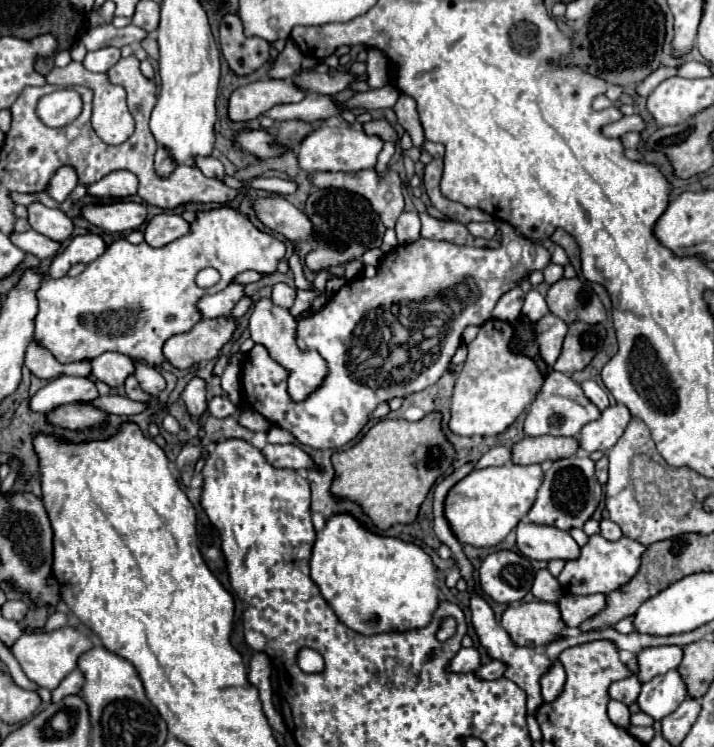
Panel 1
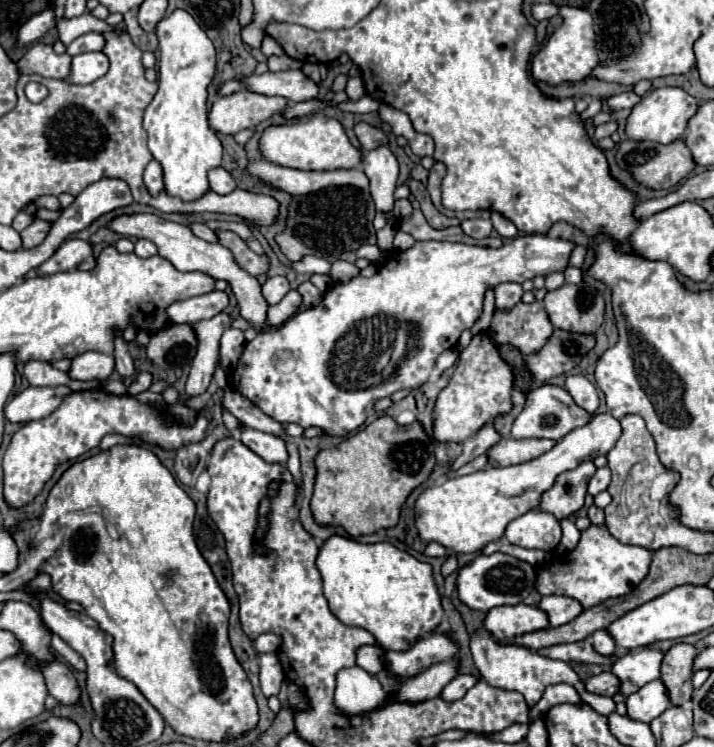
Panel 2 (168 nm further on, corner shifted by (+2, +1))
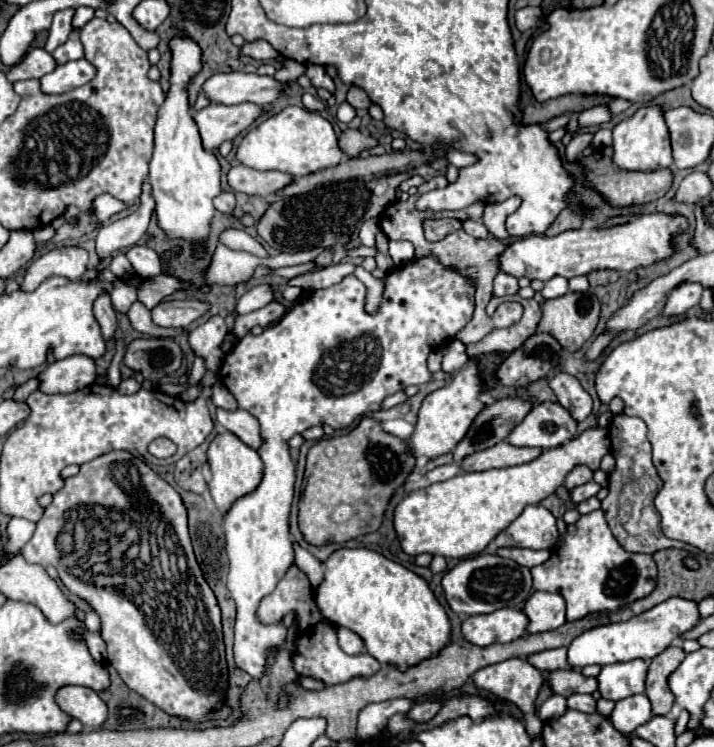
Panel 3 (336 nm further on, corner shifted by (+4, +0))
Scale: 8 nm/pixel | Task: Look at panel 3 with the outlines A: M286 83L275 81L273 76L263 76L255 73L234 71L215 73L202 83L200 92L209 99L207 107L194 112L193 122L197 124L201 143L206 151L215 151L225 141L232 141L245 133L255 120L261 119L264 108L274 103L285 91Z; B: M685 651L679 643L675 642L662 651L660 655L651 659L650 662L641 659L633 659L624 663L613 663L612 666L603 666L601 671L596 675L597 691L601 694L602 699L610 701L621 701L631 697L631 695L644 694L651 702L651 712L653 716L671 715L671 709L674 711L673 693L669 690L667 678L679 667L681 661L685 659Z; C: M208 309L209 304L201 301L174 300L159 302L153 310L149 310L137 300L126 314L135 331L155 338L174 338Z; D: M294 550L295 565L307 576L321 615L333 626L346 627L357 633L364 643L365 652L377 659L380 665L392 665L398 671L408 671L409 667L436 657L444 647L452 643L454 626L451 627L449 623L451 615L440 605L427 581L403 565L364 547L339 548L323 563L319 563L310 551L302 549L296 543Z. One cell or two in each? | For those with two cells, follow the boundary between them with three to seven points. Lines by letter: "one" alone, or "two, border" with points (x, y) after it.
A: two, border (210, 104), (220, 103), (229, 105), (249, 101), (262, 109)
B: two, border (648, 662), (644, 678), (644, 693)
C: two, border (152, 310), (151, 319), (157, 325), (183, 328)
D: two, border (323, 563), (323, 578), (315, 592)

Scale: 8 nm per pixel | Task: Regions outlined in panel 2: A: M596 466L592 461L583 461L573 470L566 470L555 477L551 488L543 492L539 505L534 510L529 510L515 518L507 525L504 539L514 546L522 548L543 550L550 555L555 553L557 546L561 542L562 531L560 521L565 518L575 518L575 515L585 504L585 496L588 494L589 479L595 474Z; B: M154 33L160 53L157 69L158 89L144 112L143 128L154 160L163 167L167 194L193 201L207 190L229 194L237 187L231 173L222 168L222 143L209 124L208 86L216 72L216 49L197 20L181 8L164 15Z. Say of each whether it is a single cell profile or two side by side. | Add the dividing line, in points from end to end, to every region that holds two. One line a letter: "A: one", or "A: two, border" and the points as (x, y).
A: two, border (535, 509), (552, 513), (560, 520)
B: two, border (219, 166), (212, 167), (206, 174), (210, 188)

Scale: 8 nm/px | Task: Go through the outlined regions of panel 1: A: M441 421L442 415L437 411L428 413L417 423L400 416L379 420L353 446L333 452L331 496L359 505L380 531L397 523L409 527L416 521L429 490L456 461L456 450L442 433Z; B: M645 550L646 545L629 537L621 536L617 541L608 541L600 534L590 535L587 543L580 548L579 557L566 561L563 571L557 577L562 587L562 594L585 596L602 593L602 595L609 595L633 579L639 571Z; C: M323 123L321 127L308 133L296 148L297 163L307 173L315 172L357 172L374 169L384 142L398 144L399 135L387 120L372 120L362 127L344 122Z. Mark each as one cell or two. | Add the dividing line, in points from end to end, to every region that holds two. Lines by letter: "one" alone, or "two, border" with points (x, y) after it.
A: one
B: one
C: two, border (361, 127), (366, 134), (378, 136), (383, 142)

